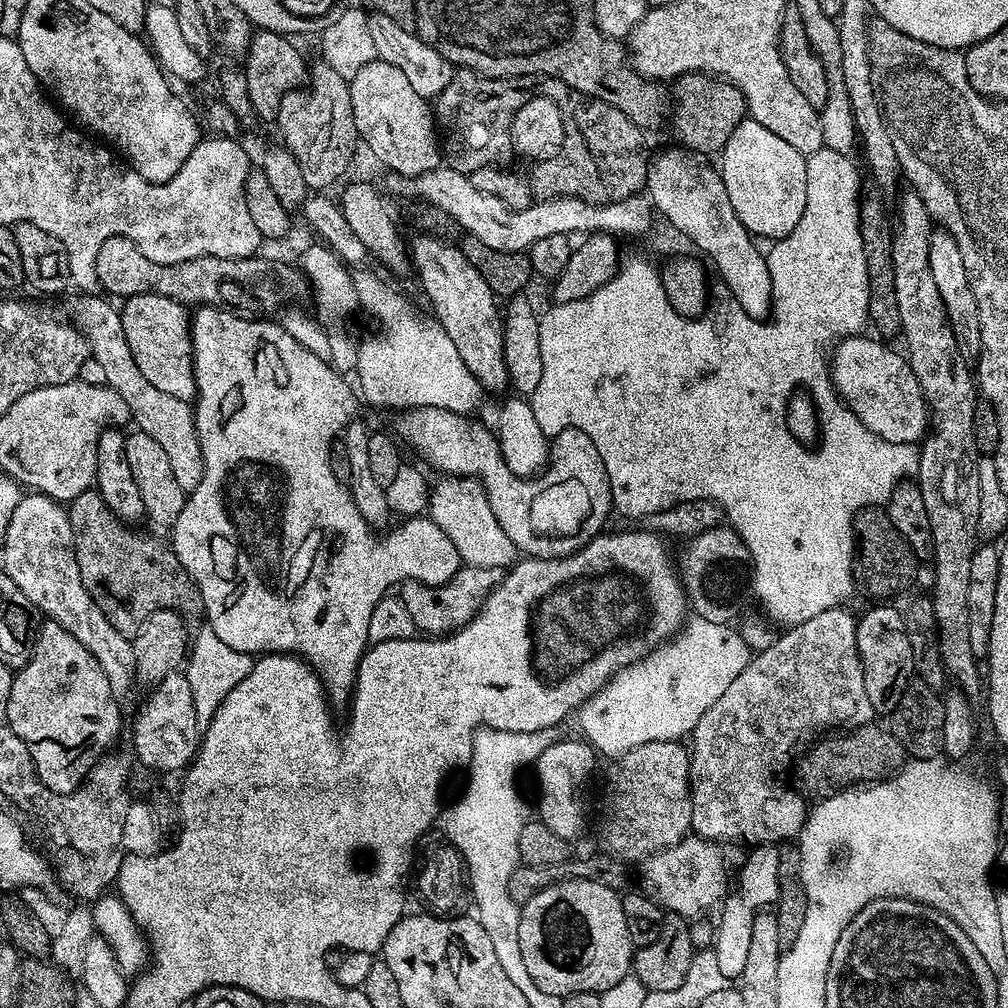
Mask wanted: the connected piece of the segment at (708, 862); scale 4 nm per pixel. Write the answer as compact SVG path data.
M695 834L679 840L674 846L656 852L639 865L640 884L645 896L655 900L669 913L685 918L696 918L700 908L714 909L730 892L728 864L724 852L711 839Z

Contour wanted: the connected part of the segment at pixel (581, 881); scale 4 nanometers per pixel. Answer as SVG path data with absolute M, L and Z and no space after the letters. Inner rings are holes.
M574 876L557 879L556 883L538 890L523 901L518 924L518 939L522 945L522 959L530 978L538 990L561 998L575 992L603 993L632 972L634 945L626 931L626 917L622 915L621 893L613 885L599 878Z

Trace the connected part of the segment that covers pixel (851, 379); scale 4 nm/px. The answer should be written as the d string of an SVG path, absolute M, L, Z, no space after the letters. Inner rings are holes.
M868 334L843 337L830 352L832 383L840 399L867 428L874 430L874 434L886 438L886 442L891 444L916 444L925 439L930 428L930 413L922 394L922 386L918 386L918 378L914 378L914 370L908 365L907 359L901 353L899 356L894 349L879 344L884 342L876 340L871 340Z

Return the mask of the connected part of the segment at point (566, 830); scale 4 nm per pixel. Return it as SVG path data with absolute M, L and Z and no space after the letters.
M555 739L534 761L536 780L540 783L539 819L550 826L558 838L569 842L575 841L575 836L582 835L588 828L588 787L598 761L592 745L580 740Z

